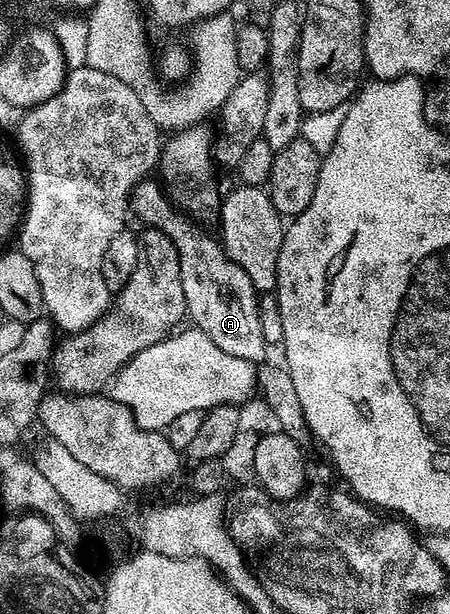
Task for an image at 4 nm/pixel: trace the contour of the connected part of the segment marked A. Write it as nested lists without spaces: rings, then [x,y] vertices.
[[[179,211],[172,228],[158,229],[178,250],[187,315],[191,323],[226,354],[261,363],[265,361],[262,359],[266,356],[266,338],[258,308],[258,291],[248,273],[230,259],[221,243],[198,227],[190,216]]]

